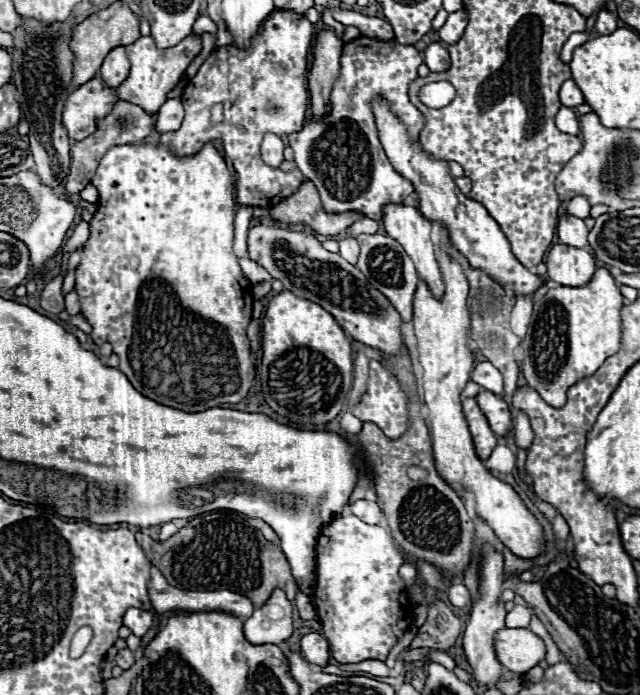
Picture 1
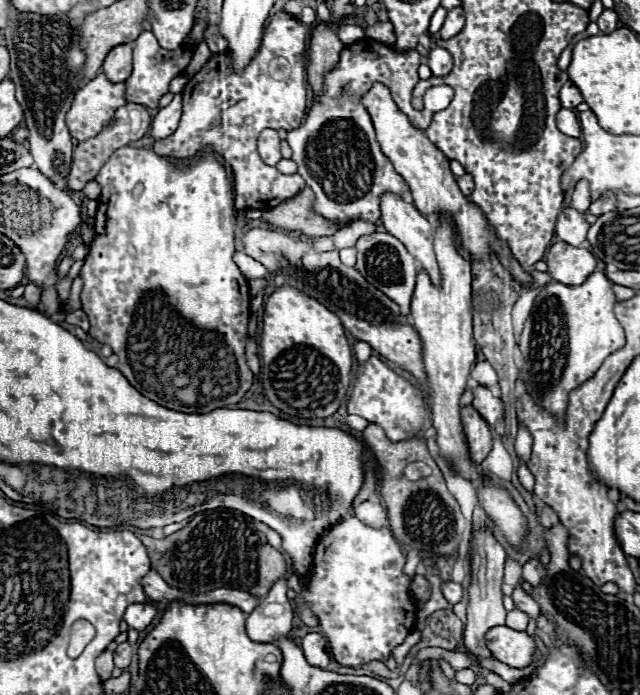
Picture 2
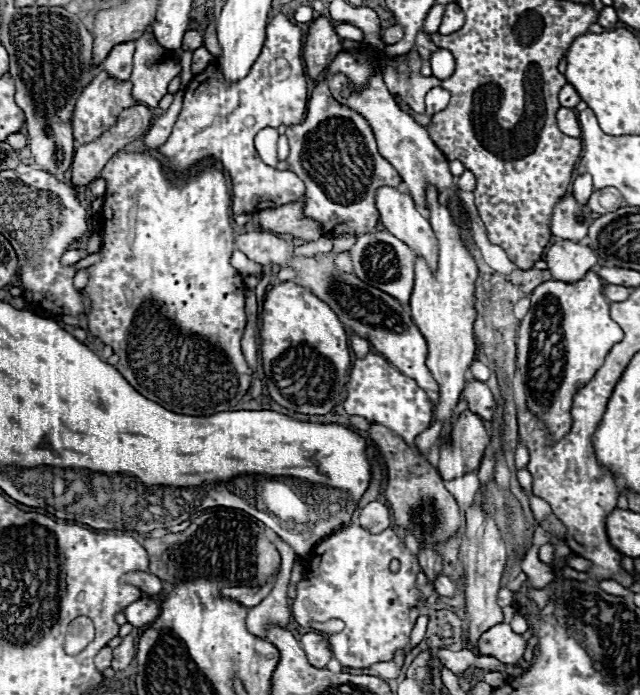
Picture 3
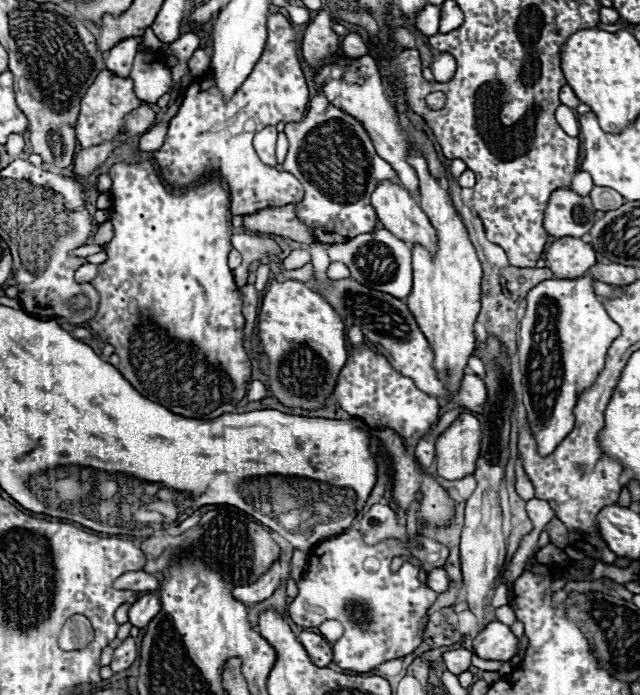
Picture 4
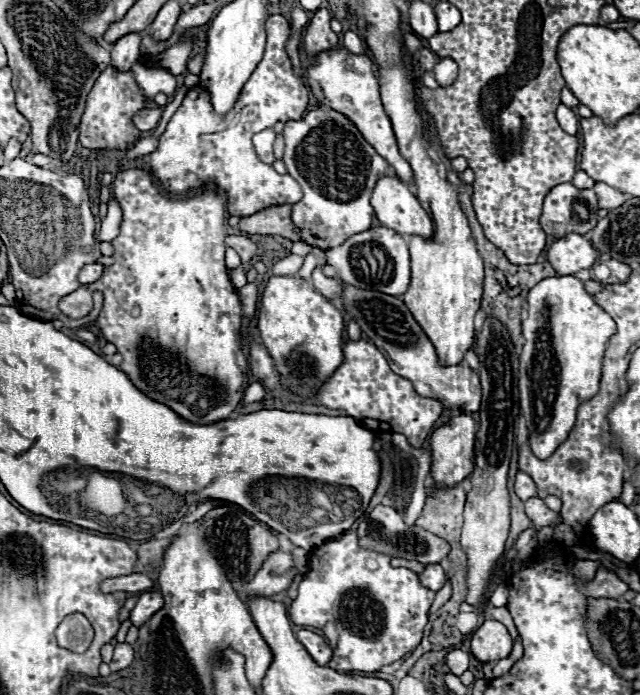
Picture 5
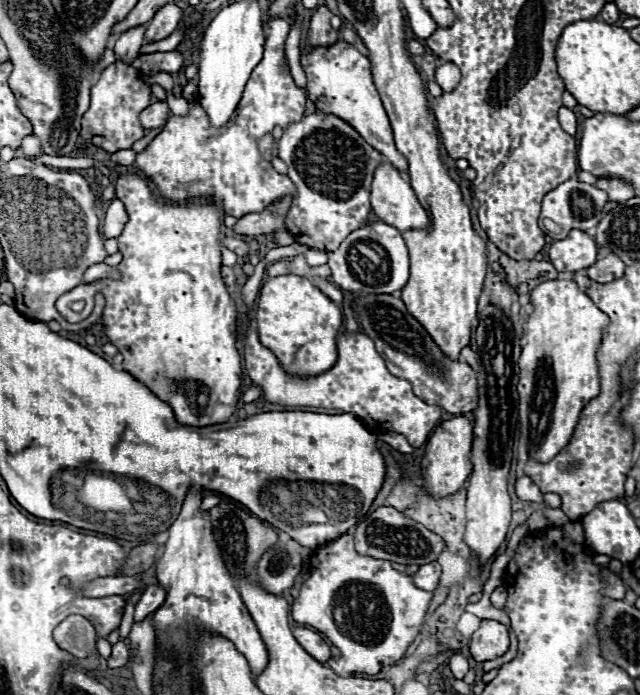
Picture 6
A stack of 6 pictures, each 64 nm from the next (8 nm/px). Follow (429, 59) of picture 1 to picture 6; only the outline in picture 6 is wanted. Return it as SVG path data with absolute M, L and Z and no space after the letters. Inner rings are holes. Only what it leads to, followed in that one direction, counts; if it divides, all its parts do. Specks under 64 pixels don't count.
M446 62L436 68L436 82L444 92L454 90L454 86L458 86L458 78L460 78L460 70L452 62Z

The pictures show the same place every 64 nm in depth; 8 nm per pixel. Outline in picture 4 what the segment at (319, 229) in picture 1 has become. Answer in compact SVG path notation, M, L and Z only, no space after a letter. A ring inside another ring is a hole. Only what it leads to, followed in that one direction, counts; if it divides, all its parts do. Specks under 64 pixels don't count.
M294 204L288 206L274 206L260 210L258 214L248 214L244 216L244 228L250 232L260 232L260 234L276 234L282 238L292 238L302 244L314 242L314 236L310 234L310 228L304 226L296 214L294 214Z

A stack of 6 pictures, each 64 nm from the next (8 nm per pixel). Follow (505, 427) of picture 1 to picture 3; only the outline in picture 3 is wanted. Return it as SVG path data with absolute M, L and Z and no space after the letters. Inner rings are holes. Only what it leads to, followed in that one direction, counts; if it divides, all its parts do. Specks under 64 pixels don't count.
M468 380L466 386L464 386L464 392L462 392L462 398L468 402L468 408L482 416L484 420L490 420L494 416L494 410L496 410L496 402L492 398L492 392L490 388L484 384L484 382L478 382L478 380Z

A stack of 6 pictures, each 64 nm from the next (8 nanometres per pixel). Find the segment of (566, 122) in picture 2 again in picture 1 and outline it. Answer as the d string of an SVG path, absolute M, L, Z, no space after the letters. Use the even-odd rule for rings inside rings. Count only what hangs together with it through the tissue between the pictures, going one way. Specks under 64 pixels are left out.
M560 108L558 114L556 114L556 126L564 132L564 134L574 134L578 136L580 134L580 126L578 126L578 118L574 114L572 108Z

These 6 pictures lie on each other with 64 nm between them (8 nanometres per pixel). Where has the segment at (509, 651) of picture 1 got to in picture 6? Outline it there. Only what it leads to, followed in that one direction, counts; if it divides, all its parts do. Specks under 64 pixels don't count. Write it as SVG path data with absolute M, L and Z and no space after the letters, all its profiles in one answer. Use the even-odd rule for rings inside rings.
M482 620L480 628L472 634L470 654L478 662L494 660L506 654L510 646L508 628L496 620Z

